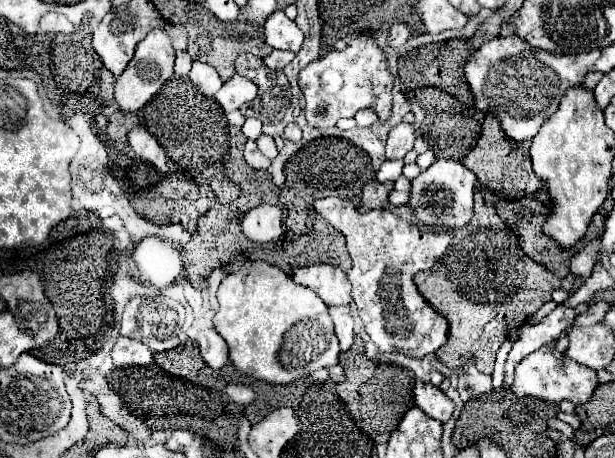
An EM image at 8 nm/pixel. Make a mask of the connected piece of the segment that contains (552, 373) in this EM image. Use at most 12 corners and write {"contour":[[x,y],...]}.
{"contour":[[555,342],[517,364],[517,396],[591,400],[595,370],[577,364]]}

